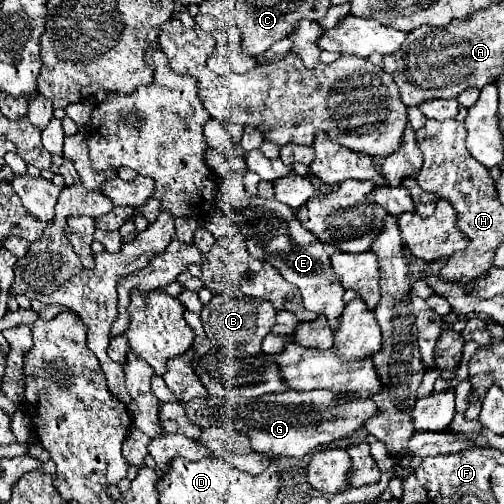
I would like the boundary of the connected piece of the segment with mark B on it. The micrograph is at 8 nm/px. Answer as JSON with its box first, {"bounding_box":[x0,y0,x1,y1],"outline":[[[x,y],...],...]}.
{"bounding_box":[200,294,276,356],"outline":[[[214,294],[210,304],[206,304],[200,312],[206,336],[220,346],[224,352],[232,352],[234,356],[256,356],[262,348],[264,336],[276,324],[276,310],[270,302],[262,298],[250,296],[226,296]]]}

